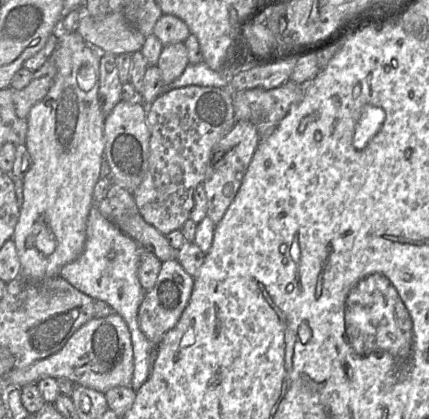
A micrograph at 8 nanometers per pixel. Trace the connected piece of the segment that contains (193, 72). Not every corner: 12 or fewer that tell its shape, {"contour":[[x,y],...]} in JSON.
{"contour":[[204,61],[188,64],[167,89],[190,85],[229,88],[230,75]]}

